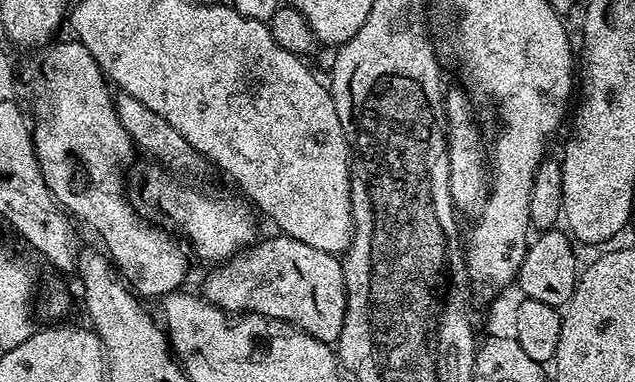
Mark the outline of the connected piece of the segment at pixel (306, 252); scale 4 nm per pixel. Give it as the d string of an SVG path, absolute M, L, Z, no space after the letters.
M285 235L273 236L274 237L268 238L267 241L259 240L257 243L249 246L245 251L237 254L233 259L211 268L214 270L206 277L206 290L204 290L206 300L218 309L223 309L228 315L258 313L261 317L271 317L277 321L286 321L290 325L295 325L296 328L303 329L308 335L312 335L321 341L327 343L337 342L340 331L346 326L346 288L344 287L344 271L342 270L341 260L333 253L325 253L316 247L308 247L308 243L300 243L296 239Z

